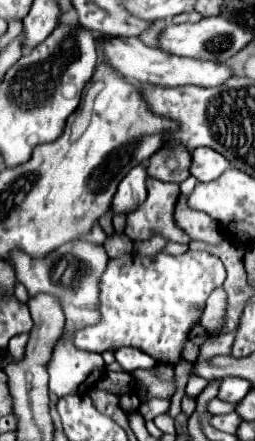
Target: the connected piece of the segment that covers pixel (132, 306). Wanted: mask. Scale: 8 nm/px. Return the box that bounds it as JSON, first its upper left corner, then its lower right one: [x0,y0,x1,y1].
[69,250,225,366]

